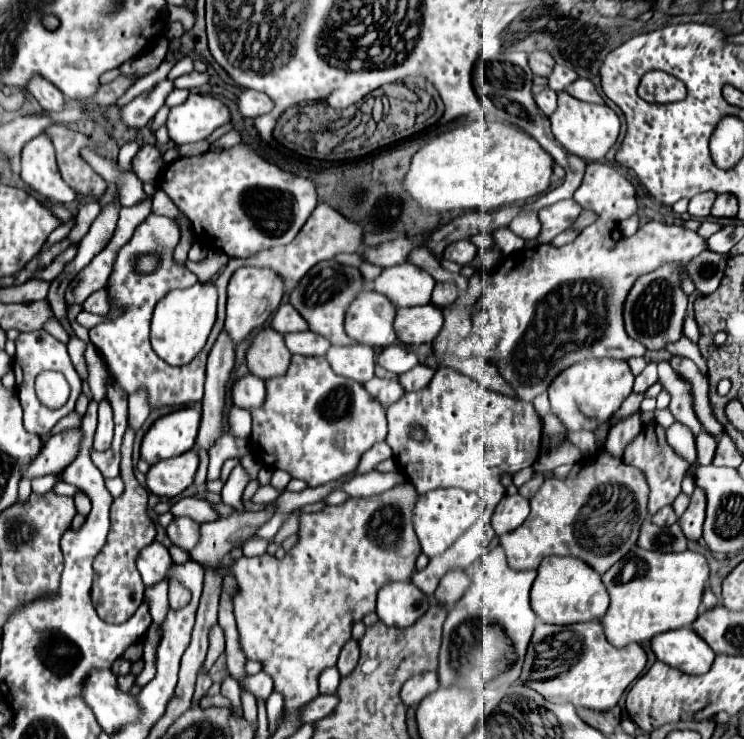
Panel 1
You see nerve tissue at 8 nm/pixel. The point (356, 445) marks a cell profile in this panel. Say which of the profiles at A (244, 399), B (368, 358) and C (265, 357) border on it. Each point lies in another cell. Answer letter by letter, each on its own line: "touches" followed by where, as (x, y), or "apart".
A: touches (264, 397)
B: touches (341, 375)
C: touches (283, 373)

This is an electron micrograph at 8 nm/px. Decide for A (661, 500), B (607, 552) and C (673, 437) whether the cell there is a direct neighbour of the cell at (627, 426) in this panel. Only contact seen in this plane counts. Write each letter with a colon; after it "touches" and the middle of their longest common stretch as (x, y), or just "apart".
A: touches (631, 441)
B: touches (611, 454)
C: apart

